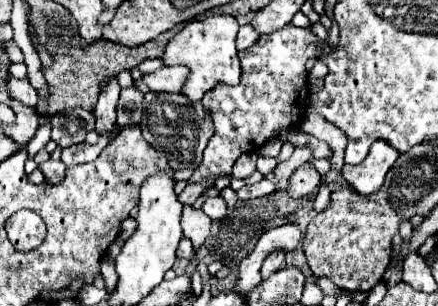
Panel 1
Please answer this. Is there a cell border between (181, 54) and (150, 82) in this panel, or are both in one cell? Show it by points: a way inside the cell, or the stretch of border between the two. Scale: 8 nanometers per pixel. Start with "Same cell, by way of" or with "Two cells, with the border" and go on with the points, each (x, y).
Two cells, with the border (164, 66), (185, 66), (189, 68), (189, 76), (187, 77), (187, 80), (185, 81), (183, 87), (181, 87), (181, 92)

